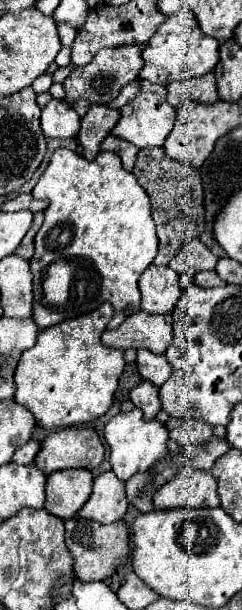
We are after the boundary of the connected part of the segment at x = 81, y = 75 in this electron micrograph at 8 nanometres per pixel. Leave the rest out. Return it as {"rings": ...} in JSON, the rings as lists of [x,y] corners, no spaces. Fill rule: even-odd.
{"rings":[[[125,45],[125,47],[111,47],[111,49],[101,49],[93,57],[93,61],[85,67],[77,67],[67,79],[65,79],[65,101],[77,109],[77,113],[83,117],[93,103],[111,103],[119,91],[135,81],[141,71],[141,49],[143,45]]]}

